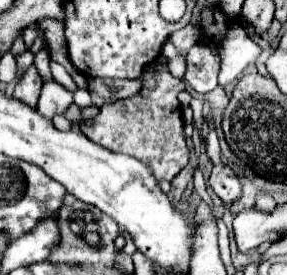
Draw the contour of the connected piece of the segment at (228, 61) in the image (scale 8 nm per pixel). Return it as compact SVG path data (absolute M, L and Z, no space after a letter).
M237 26L227 32L227 38L219 50L221 56L221 72L219 72L219 84L227 86L239 74L249 66L255 64L257 58L261 56L261 46L247 36L247 32Z

